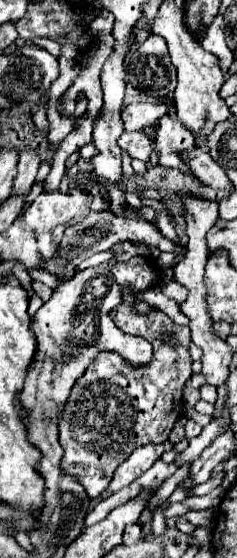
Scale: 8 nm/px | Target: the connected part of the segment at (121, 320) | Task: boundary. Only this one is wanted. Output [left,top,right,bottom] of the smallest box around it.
[60,304,192,498]

